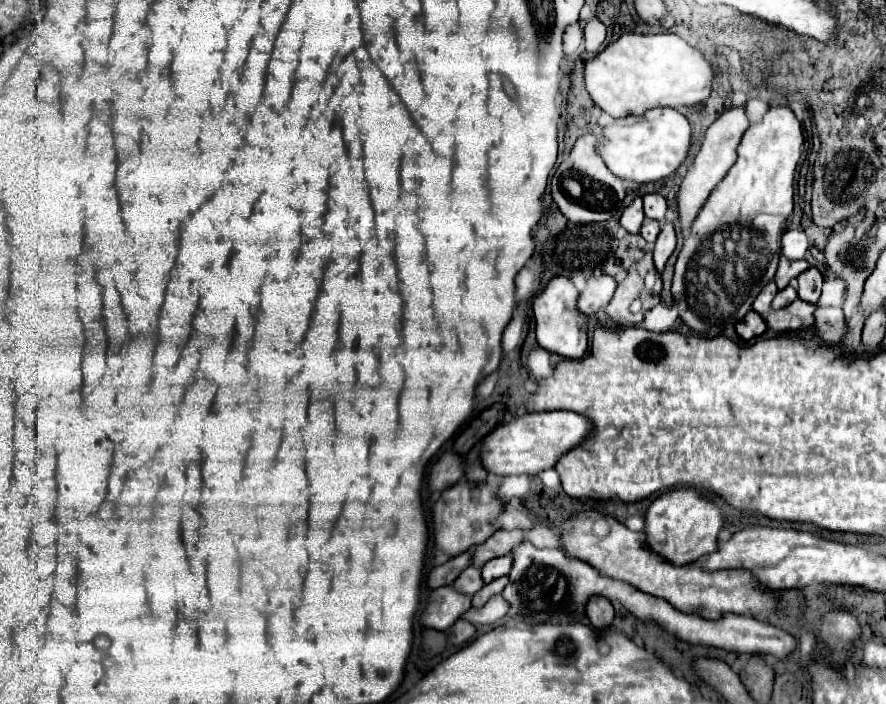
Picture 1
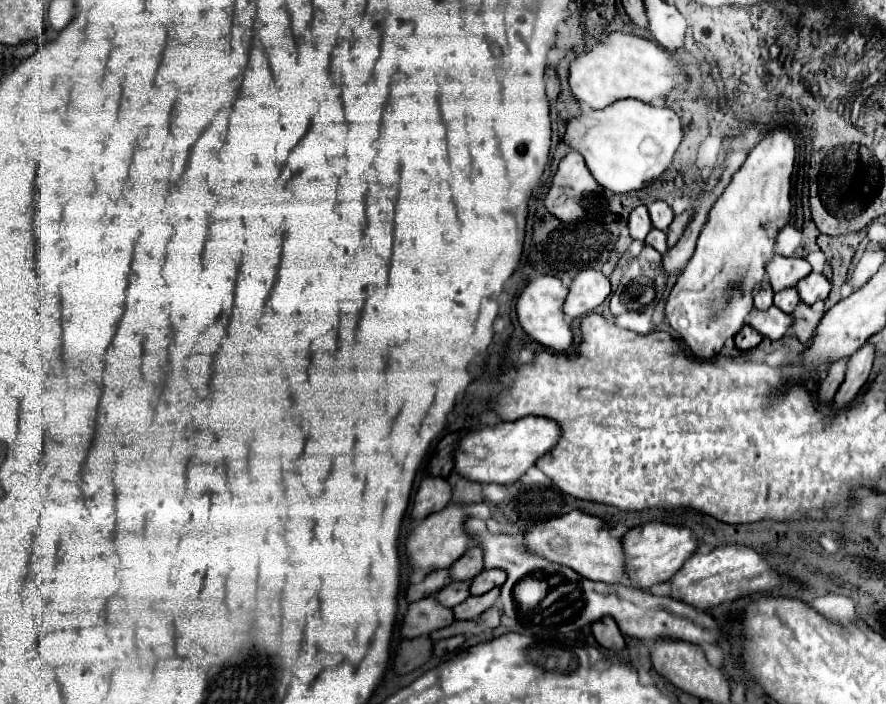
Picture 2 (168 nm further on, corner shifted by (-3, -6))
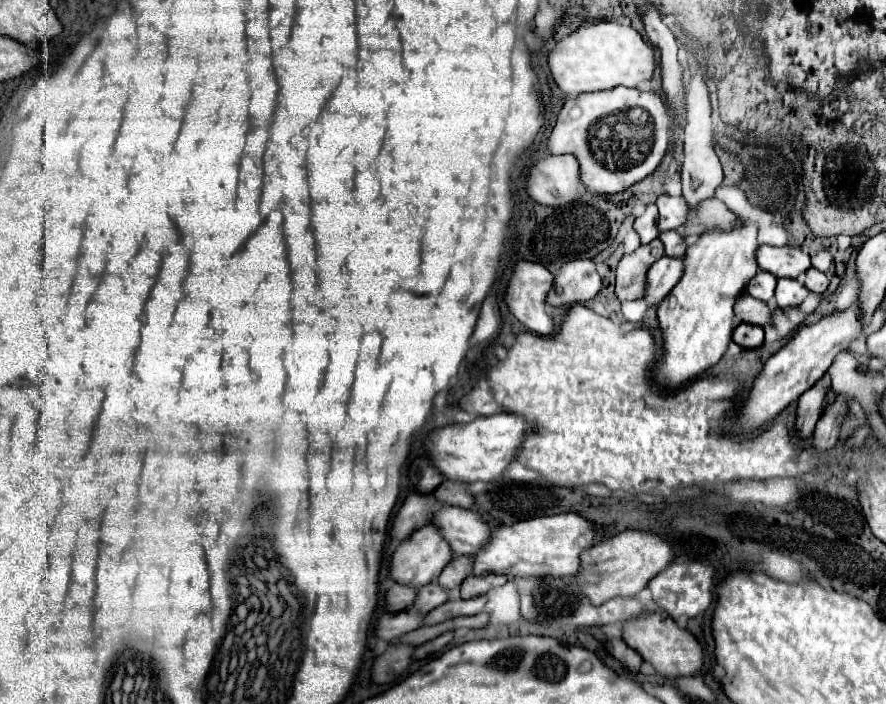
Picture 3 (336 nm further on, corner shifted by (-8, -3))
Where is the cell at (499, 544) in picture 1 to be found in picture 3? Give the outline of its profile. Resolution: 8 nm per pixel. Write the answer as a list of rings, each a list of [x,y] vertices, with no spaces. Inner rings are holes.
[[[458,556],[454,558],[440,574],[438,582],[446,588],[446,590],[454,590],[460,588],[462,582],[472,574],[472,556]]]

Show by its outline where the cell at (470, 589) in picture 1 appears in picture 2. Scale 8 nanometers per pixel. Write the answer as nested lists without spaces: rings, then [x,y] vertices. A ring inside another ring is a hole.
[[[451,581],[449,585],[445,585],[437,595],[435,599],[443,605],[443,607],[449,607],[453,609],[455,605],[459,605],[461,601],[465,601],[469,597],[469,581]]]

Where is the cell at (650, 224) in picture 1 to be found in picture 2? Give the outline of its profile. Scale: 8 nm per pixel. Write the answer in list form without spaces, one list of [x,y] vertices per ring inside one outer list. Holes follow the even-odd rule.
[[[653,229],[653,231],[647,235],[645,243],[647,243],[647,245],[651,245],[653,249],[657,249],[661,255],[667,251],[667,235],[665,235],[665,231]]]

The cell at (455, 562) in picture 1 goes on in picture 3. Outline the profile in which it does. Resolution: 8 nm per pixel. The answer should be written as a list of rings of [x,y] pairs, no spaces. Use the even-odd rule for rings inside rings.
[[[394,584],[388,592],[386,592],[386,610],[388,612],[402,612],[408,606],[414,604],[416,598],[416,588],[410,586],[402,586],[402,584]]]

